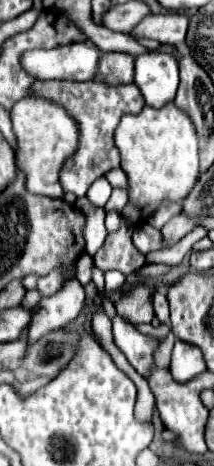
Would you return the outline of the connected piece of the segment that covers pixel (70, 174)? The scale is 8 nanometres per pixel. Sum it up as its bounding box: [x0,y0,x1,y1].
[33,80,145,198]

